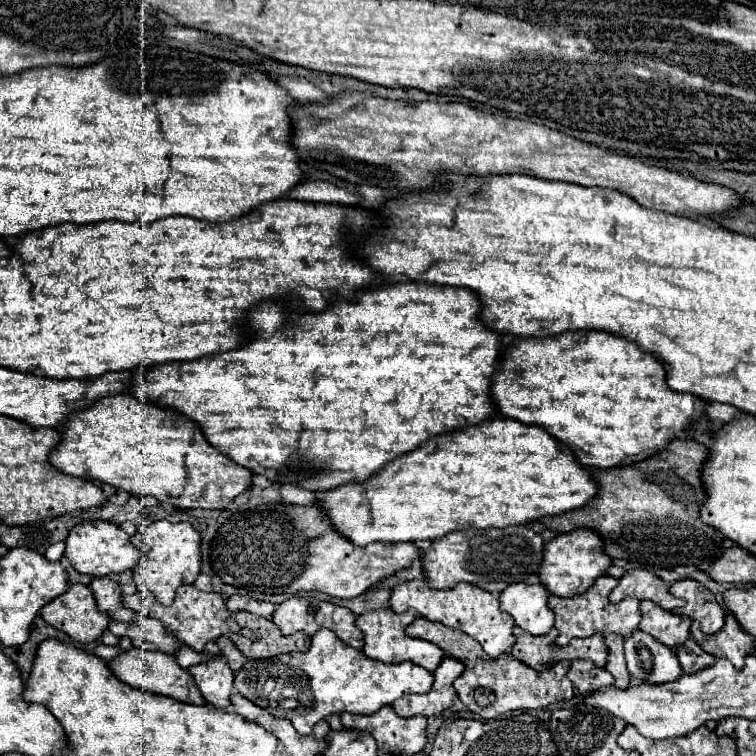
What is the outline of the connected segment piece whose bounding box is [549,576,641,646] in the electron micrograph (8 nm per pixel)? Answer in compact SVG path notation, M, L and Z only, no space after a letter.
M601 576L587 592L583 592L579 596L573 596L573 598L549 596L549 604L555 612L555 628L559 630L559 636L555 642L559 646L565 646L571 638L587 638L597 632L601 632L601 634L613 632L613 634L621 634L627 638L641 622L641 610L639 610L641 602L637 598L625 598L619 604L611 604L609 594L613 592L613 588L617 584L619 584L617 578Z

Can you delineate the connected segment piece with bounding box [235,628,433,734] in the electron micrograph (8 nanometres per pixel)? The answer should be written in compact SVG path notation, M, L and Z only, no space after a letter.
M327 628L313 634L307 652L281 654L279 658L267 660L247 660L243 670L235 676L235 688L241 696L263 706L269 714L291 720L295 730L301 730L301 734L311 734L313 726L331 714L373 714L407 692L429 692L431 684L433 674L429 670L411 662L383 664L379 660L371 660L361 650L347 646L333 630Z

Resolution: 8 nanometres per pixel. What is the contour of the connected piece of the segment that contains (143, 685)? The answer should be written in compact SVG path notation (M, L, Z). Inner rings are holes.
M131 648L127 652L123 652L121 656L117 656L115 660L109 662L109 668L113 670L113 674L135 686L135 688L141 688L141 690L147 690L147 692L155 692L155 694L163 694L163 696L171 696L179 702L187 702L187 704L195 704L195 706L203 706L205 700L203 696L199 694L199 688L195 686L191 674L181 668L177 664L177 660L169 654L163 654L163 652L149 652L149 650L141 650L141 648Z

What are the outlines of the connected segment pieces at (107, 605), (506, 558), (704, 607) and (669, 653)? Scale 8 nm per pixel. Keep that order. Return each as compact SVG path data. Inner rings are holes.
M103 576L103 578L93 578L89 588L95 594L97 608L101 612L107 612L111 618L117 616L117 610L121 608L121 586L111 578Z
M509 526L503 530L457 530L439 540L433 540L431 548L423 552L423 570L431 588L449 590L459 582L469 582L491 594L499 594L509 584L525 582L529 580L529 574L539 574L543 546L545 540L541 534L527 526Z
M687 578L687 580L675 582L671 586L671 594L687 602L683 608L675 612L701 622L701 630L705 634L715 634L723 628L723 622L725 622L723 608L717 604L713 592L707 590L703 584L699 584L697 580Z
M641 630L625 640L625 658L631 676L651 684L677 680L683 674L675 652Z

